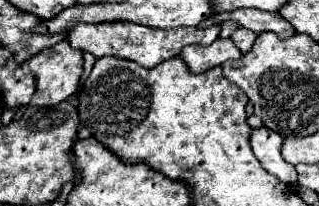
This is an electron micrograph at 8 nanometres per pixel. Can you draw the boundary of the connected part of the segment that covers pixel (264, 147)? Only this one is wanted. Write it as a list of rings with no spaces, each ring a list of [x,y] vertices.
[[[267,127],[253,129],[251,133],[251,149],[259,159],[259,163],[263,165],[263,169],[267,169],[271,175],[281,179],[283,183],[297,187],[295,167],[287,165],[279,153],[281,143],[283,143],[283,137],[279,133],[273,133]]]

